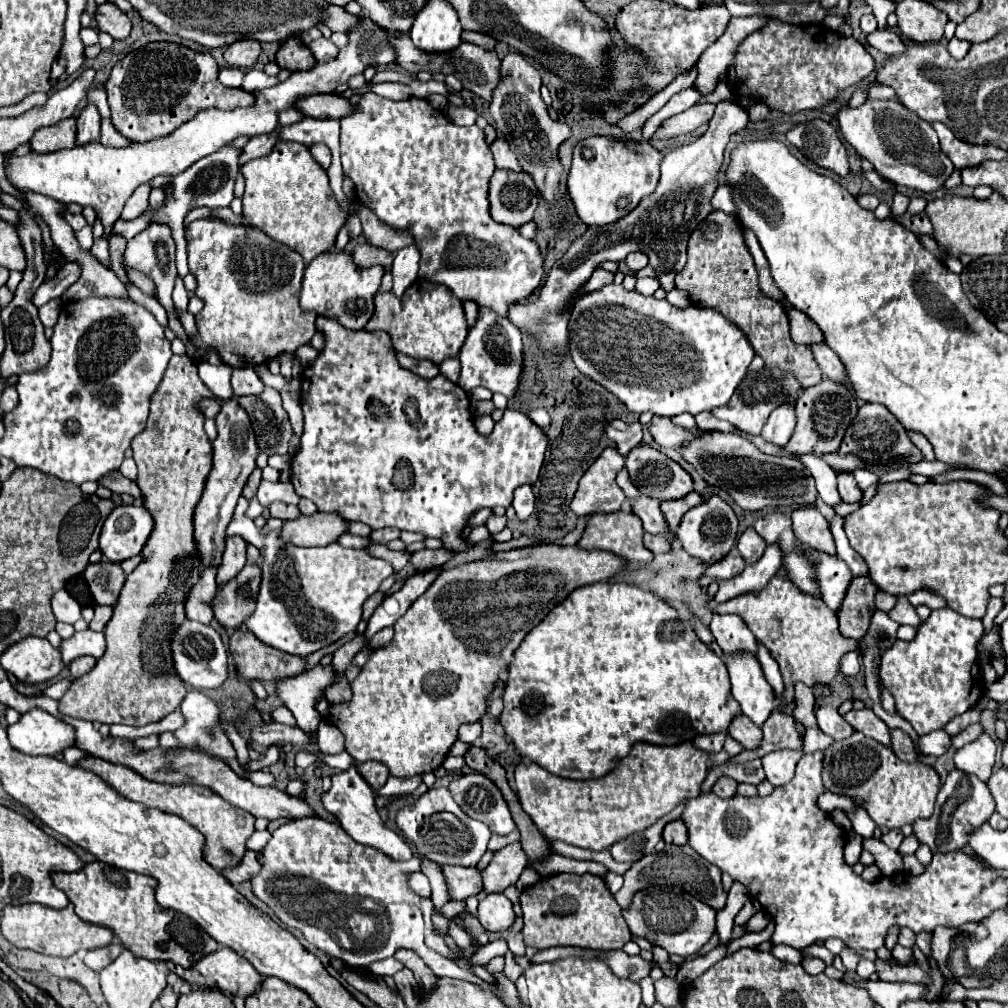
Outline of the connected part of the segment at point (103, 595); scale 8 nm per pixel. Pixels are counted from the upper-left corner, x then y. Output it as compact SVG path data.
M104 558L98 564L88 564L84 570L84 578L92 592L92 598L96 600L96 604L102 606L114 606L126 582L126 574L122 566L112 564Z

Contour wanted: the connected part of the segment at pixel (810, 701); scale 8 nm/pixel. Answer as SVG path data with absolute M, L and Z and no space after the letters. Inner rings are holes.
M796 682L794 684L794 716L806 728L817 726L814 708L815 697L812 688L808 688L802 682Z

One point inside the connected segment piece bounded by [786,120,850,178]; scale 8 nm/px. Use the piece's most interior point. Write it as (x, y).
(817, 140)

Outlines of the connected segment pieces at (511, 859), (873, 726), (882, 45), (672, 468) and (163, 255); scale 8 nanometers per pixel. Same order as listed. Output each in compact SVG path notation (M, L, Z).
M518 842L498 850L492 856L490 866L482 872L484 892L502 892L504 888L516 884L526 864L528 864L528 856L524 856L524 850Z
M850 710L844 714L844 720L864 736L874 738L880 744L890 744L890 728L872 710Z
M876 30L874 34L866 36L866 42L872 48L876 48L876 50L880 50L884 54L900 54L900 52L904 52L904 42L900 40L898 34L890 32L890 30Z
M636 446L626 456L626 468L632 484L646 496L676 500L692 490L692 478L688 472L652 446Z
M150 224L144 232L128 240L124 260L130 268L140 270L154 280L158 296L174 290L178 278L176 246L168 228L162 224Z

